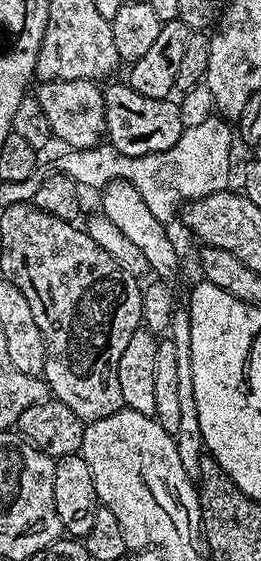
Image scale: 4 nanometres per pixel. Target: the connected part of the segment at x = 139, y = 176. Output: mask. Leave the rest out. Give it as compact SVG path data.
M221 116L204 119L196 127L185 127L180 139L168 151L160 151L143 157L129 157L109 143L87 149L67 148L58 157L57 172L68 175L83 190L100 191L110 181L127 181L140 193L140 199L148 203L148 211L163 223L175 220L174 197L193 199L223 192L230 181L230 148L236 145L236 137Z

